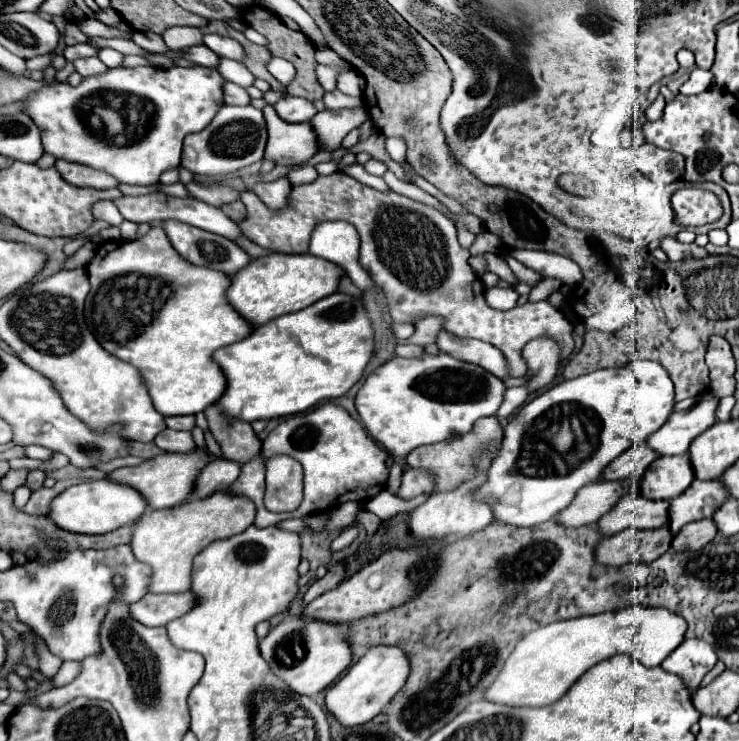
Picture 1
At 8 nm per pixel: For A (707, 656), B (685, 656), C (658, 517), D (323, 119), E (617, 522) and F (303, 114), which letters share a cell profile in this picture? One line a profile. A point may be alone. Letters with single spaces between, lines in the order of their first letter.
A B
C E
D
F

